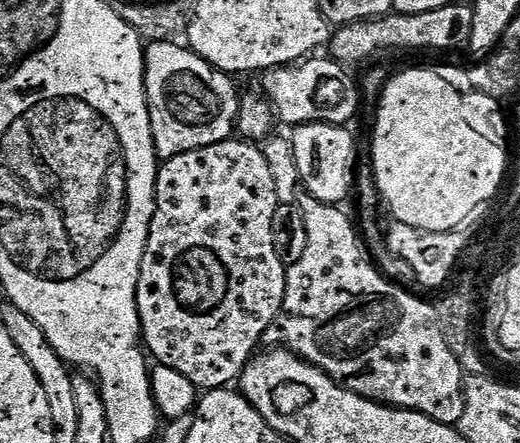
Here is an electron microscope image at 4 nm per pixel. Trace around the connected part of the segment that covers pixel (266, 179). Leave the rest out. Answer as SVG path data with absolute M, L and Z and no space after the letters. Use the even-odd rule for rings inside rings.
M248 140L219 142L210 144L206 148L182 152L178 156L167 159L156 171L156 207L150 224L146 252L142 256L142 268L136 289L140 333L147 353L153 359L156 357L155 361L159 365L180 372L200 392L222 390L231 387L239 379L241 372L248 367L248 363L257 353L256 345L261 345L270 324L280 315L286 296L288 272L282 260L278 260L278 252L274 252L274 212L282 205L282 198L276 195L276 174L272 171L267 156L260 149L259 145Z

